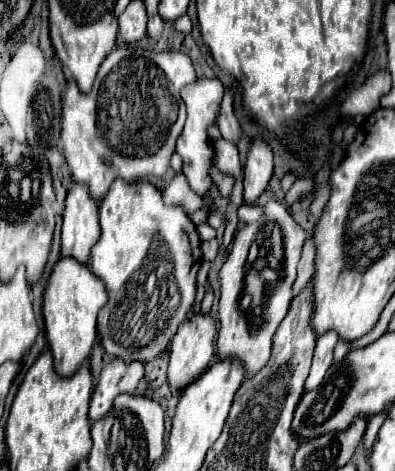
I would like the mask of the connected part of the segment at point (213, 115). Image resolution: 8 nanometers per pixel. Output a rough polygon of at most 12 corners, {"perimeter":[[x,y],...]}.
{"perimeter":[[198,79],[180,91],[186,124],[178,138],[182,174],[204,196],[212,188],[216,124],[224,84]]}

